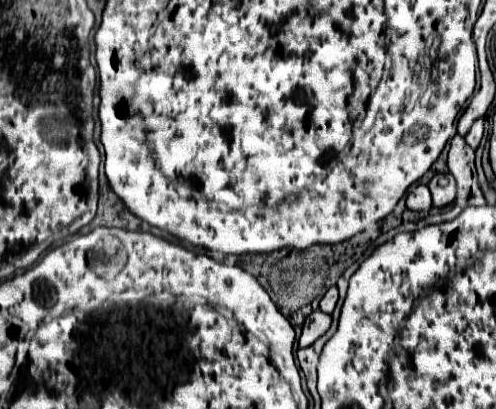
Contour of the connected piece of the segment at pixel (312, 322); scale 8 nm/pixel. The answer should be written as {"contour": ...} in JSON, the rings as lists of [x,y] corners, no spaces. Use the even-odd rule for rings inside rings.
{"contour":[[[312,311],[302,325],[302,335],[298,339],[298,345],[300,347],[312,345],[318,337],[322,337],[330,329],[330,321],[332,321],[332,315],[324,311]]]}

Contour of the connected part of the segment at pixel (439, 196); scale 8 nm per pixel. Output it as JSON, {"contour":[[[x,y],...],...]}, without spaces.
{"contour":[[[436,173],[430,179],[428,189],[432,193],[432,205],[434,207],[446,207],[456,197],[456,181],[450,173]]]}

